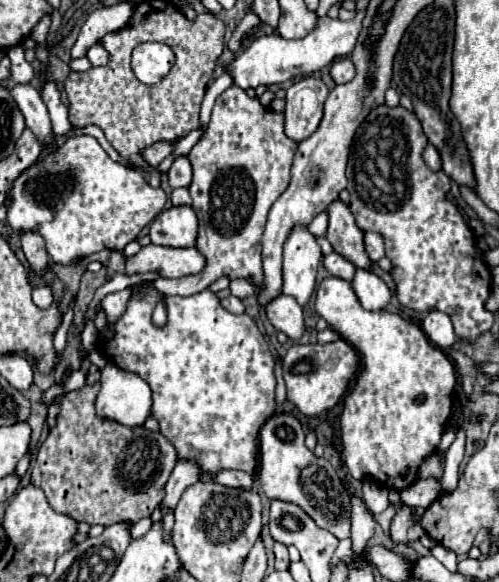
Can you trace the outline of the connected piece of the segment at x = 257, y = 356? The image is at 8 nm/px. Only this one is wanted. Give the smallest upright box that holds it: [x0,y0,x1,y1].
[97,284,275,476]

